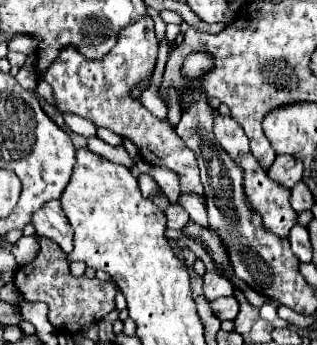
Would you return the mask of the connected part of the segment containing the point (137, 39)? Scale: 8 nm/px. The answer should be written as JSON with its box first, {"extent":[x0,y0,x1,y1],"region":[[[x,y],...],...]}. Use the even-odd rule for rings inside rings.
{"extent":[44,17,204,197],"region":[[[142,17],[140,21],[124,27],[118,35],[116,47],[98,61],[84,59],[74,47],[62,49],[60,57],[46,71],[44,81],[54,89],[56,107],[62,113],[80,115],[92,121],[96,127],[106,127],[112,133],[130,139],[138,147],[140,157],[146,163],[172,169],[180,175],[182,193],[192,191],[204,197],[204,187],[200,183],[194,153],[182,143],[182,139],[176,135],[176,131],[170,127],[168,121],[156,119],[140,101],[134,101],[128,95],[128,91],[134,85],[152,77],[156,55],[158,55],[158,41],[154,37],[154,21],[150,17]]]}

